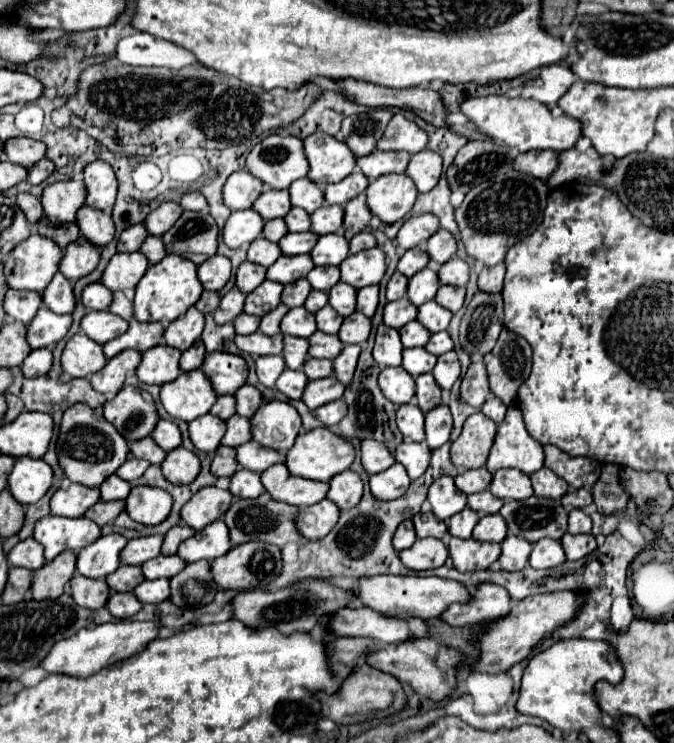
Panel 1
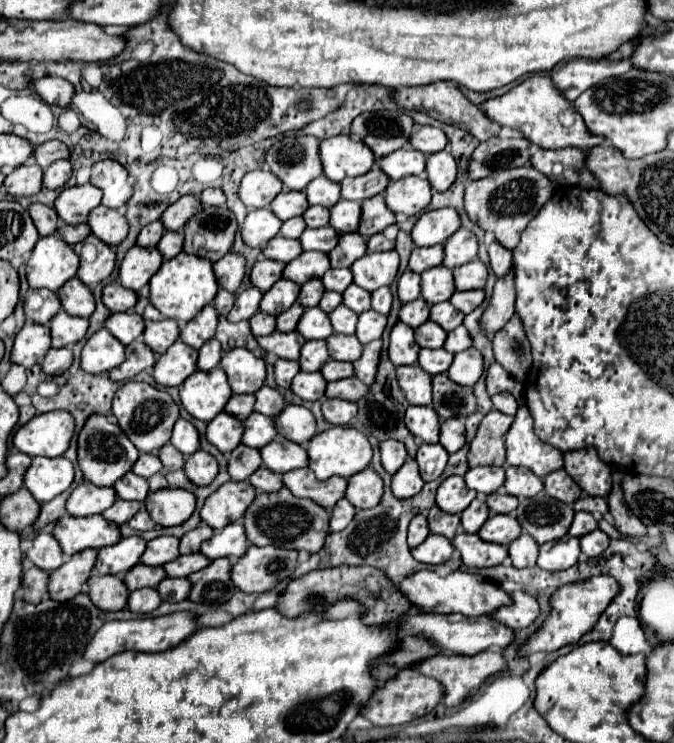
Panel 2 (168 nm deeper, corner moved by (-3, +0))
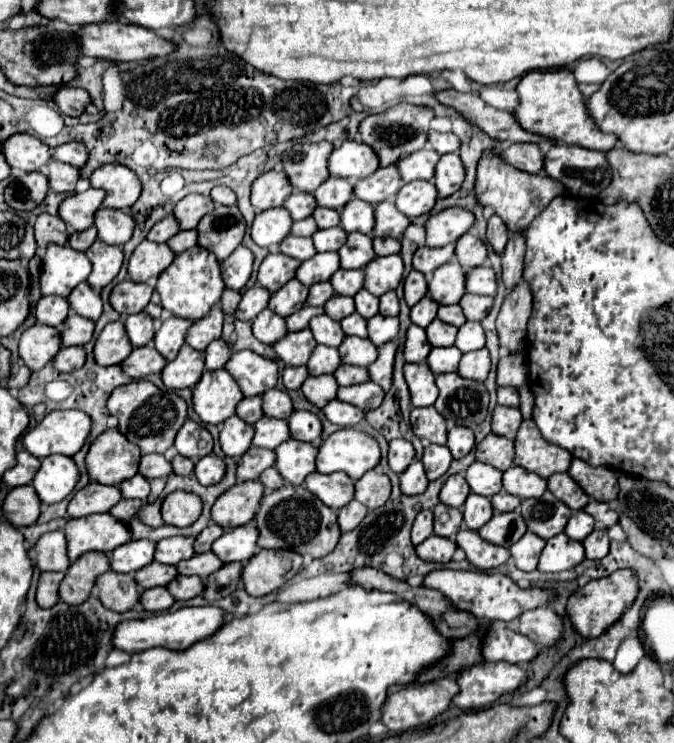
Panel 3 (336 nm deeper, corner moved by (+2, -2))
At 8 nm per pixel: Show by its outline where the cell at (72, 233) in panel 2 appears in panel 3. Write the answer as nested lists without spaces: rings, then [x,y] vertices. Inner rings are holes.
[[[92,226],[92,228],[84,230],[84,232],[72,232],[68,244],[70,244],[74,250],[88,250],[90,244],[94,244],[96,238],[98,238],[98,234],[96,234],[96,228]]]

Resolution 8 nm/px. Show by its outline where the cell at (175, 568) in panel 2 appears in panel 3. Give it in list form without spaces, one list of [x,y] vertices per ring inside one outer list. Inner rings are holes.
[[[214,552],[194,554],[190,560],[182,560],[178,564],[180,574],[184,574],[184,576],[200,576],[200,578],[210,576],[218,568],[222,568],[222,560],[218,556],[214,556]]]

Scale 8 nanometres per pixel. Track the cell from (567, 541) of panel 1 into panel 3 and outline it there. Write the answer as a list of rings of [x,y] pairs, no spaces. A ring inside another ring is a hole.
[[[596,528],[582,544],[586,548],[586,558],[590,558],[590,560],[604,558],[610,548],[610,538],[608,538],[606,528]]]

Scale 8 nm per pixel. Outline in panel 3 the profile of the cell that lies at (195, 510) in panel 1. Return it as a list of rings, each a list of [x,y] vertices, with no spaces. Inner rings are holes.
[[[258,480],[232,486],[212,506],[212,520],[224,530],[248,524],[258,512],[262,494],[264,488]]]

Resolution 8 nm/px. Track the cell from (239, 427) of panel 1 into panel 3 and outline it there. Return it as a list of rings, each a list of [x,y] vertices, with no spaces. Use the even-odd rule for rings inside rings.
[[[264,416],[262,420],[258,420],[254,424],[256,434],[252,444],[258,448],[278,448],[282,442],[286,442],[290,438],[290,430],[288,430],[288,420],[278,420],[278,418],[268,418]]]

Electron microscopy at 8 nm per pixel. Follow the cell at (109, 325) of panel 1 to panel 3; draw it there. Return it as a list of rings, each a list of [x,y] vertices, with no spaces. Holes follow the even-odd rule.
[[[146,312],[140,314],[132,314],[126,318],[126,332],[130,336],[130,342],[134,348],[138,346],[146,346],[152,342],[156,330],[152,324],[152,316],[148,316]]]

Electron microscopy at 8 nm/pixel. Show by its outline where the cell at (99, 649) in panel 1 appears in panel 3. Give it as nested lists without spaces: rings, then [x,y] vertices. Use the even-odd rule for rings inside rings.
[[[186,606],[176,612],[162,612],[150,618],[142,618],[142,620],[126,620],[118,624],[118,628],[114,630],[114,648],[120,648],[130,654],[144,652],[154,646],[162,646],[168,650],[186,650],[192,644],[210,638],[218,628],[222,628],[224,616],[226,612],[216,606],[200,606],[200,608]]]

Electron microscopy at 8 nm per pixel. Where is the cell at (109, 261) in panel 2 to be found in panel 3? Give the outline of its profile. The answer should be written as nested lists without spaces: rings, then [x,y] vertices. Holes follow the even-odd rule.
[[[96,240],[96,244],[92,244],[86,250],[90,262],[92,262],[92,274],[86,280],[94,290],[102,290],[104,286],[108,286],[120,272],[122,262],[124,262],[124,252],[120,246],[108,246],[102,240]]]

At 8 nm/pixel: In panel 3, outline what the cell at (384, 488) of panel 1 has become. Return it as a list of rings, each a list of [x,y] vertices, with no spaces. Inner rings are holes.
[[[412,462],[402,474],[400,474],[400,488],[406,494],[422,494],[428,486],[428,478],[424,472],[422,462]]]

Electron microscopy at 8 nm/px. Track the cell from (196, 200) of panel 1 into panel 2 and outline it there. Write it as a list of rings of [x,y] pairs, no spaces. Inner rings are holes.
[[[207,188],[199,196],[203,206],[223,206],[225,204],[225,194],[219,188]]]

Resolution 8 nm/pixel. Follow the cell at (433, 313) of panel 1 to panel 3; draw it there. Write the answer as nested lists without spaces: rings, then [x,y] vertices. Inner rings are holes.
[[[460,304],[440,306],[440,310],[438,310],[438,318],[440,318],[442,322],[448,322],[448,324],[458,326],[458,328],[460,328],[460,326],[466,322],[466,316],[464,316],[464,312],[462,312]]]

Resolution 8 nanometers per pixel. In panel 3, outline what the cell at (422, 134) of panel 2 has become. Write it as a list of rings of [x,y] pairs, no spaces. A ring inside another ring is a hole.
[[[430,132],[428,134],[428,142],[430,142],[430,146],[438,152],[438,154],[448,154],[448,152],[458,152],[458,148],[460,148],[460,140],[458,140],[458,136],[454,136],[452,132],[448,132],[448,134],[440,134],[440,132]]]

